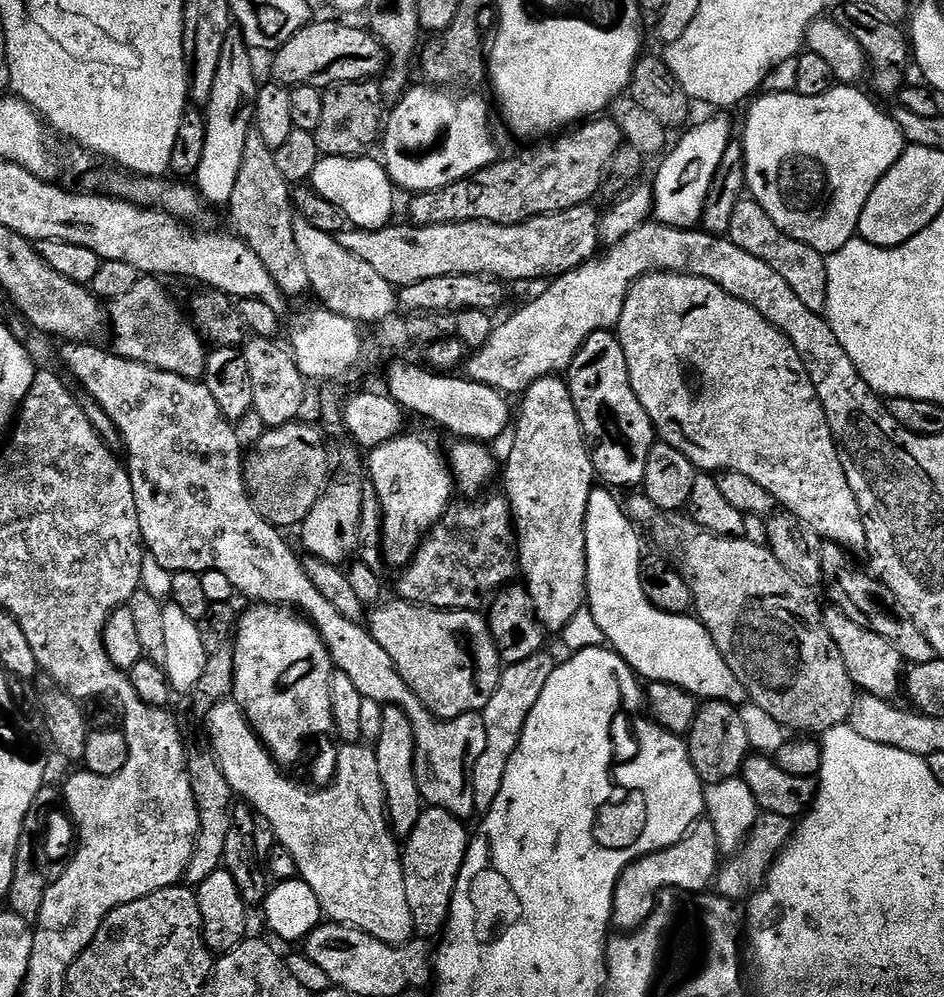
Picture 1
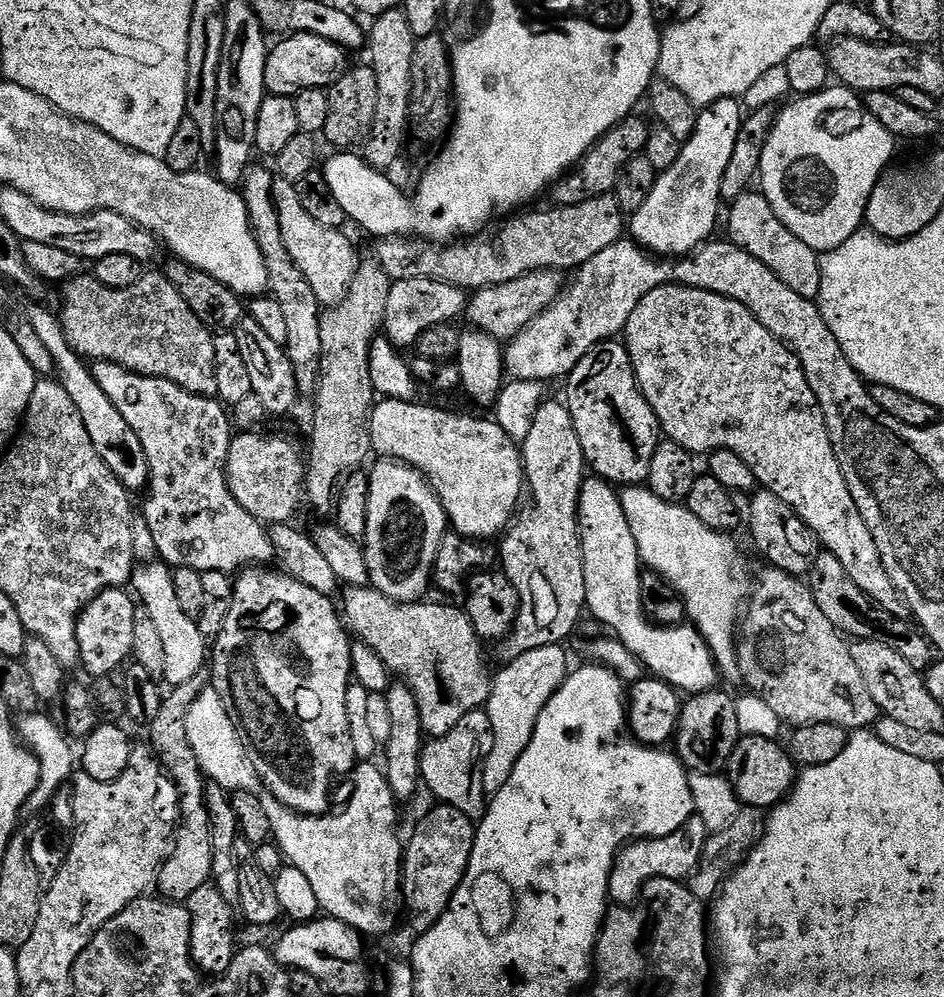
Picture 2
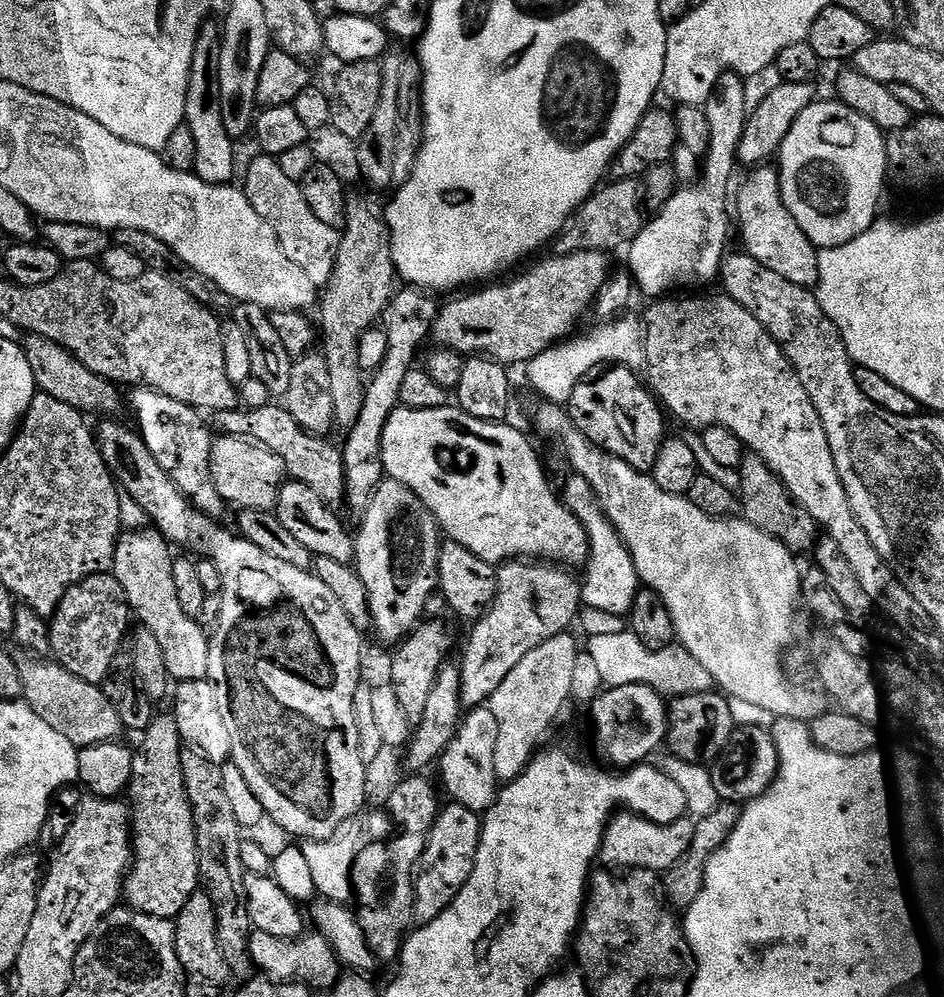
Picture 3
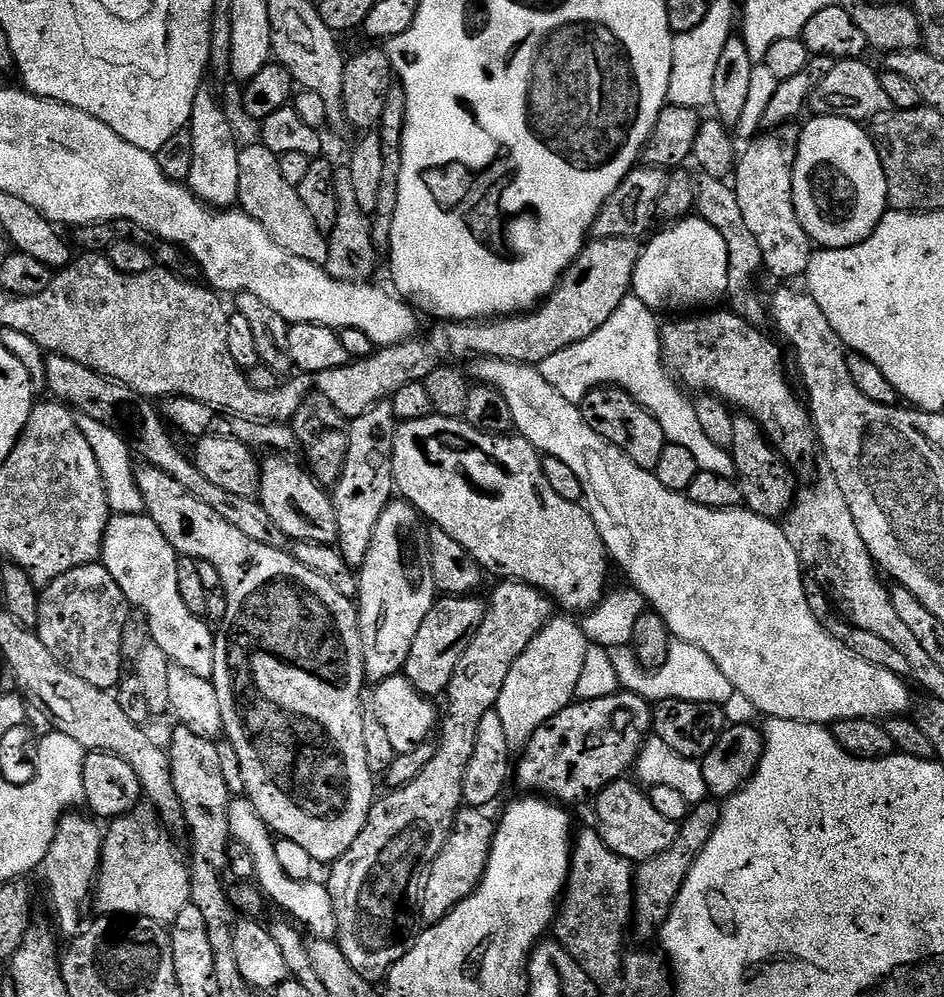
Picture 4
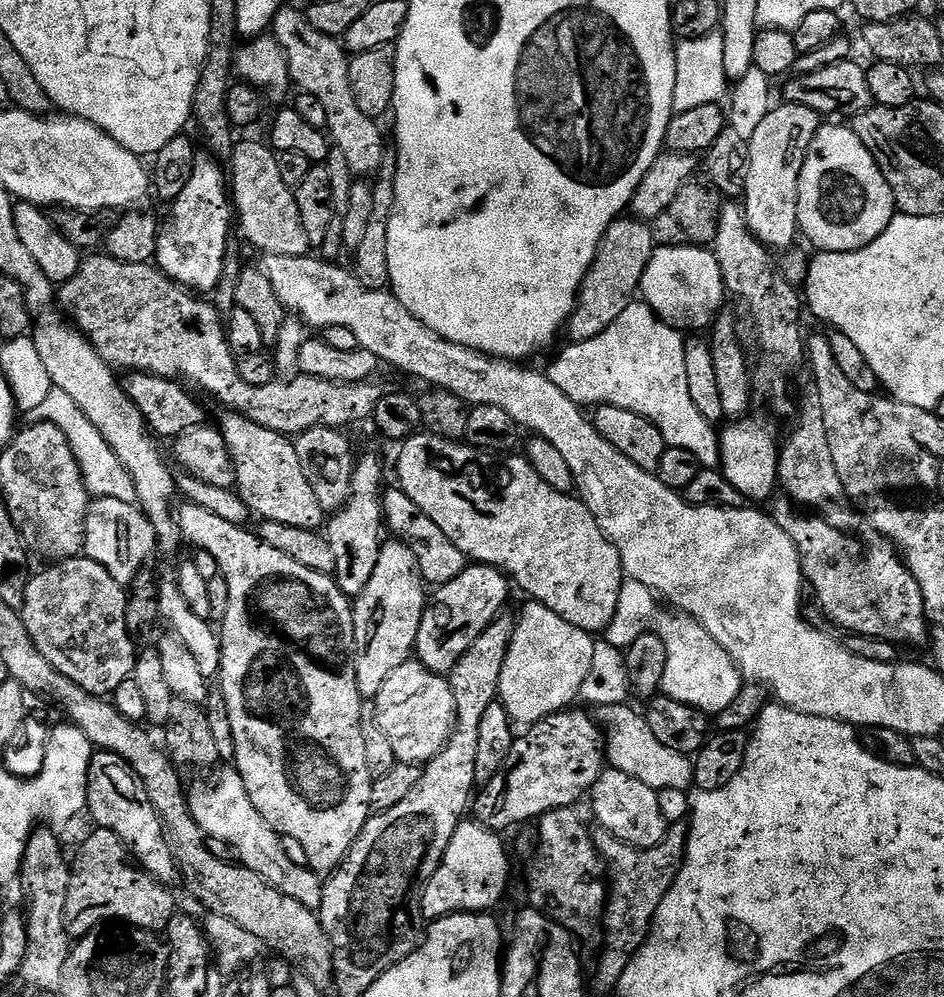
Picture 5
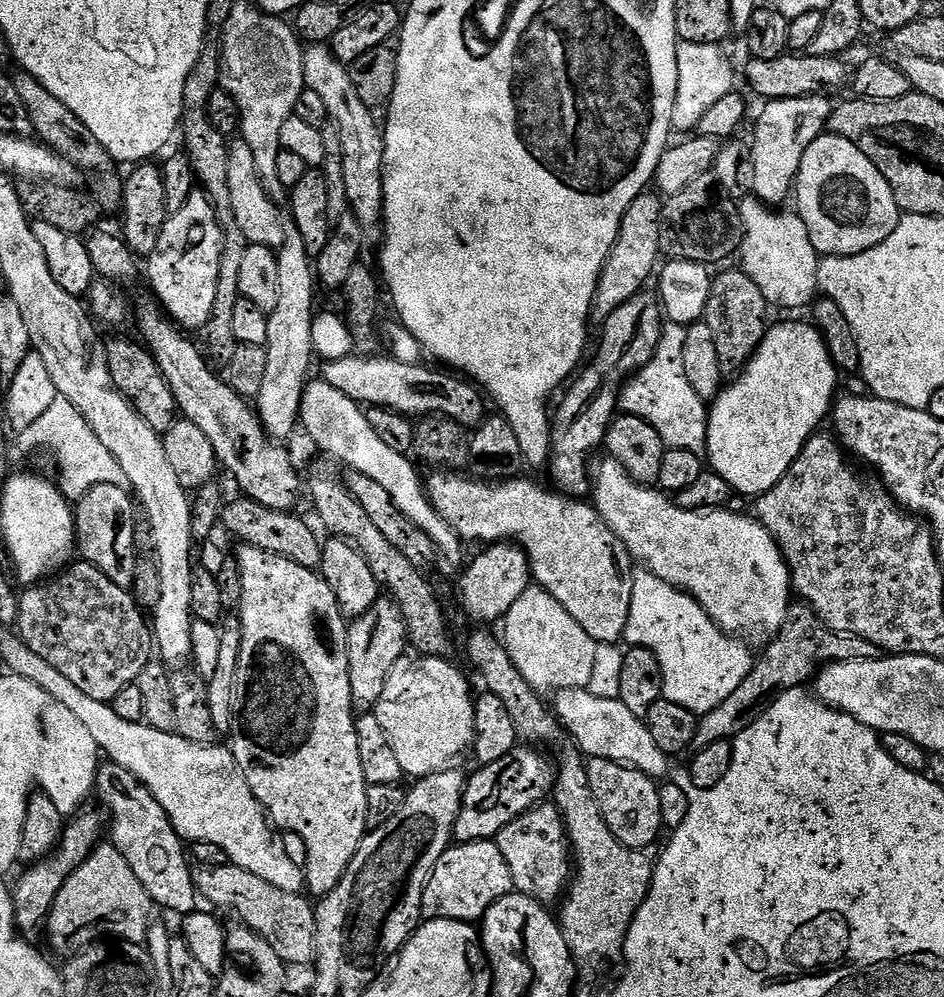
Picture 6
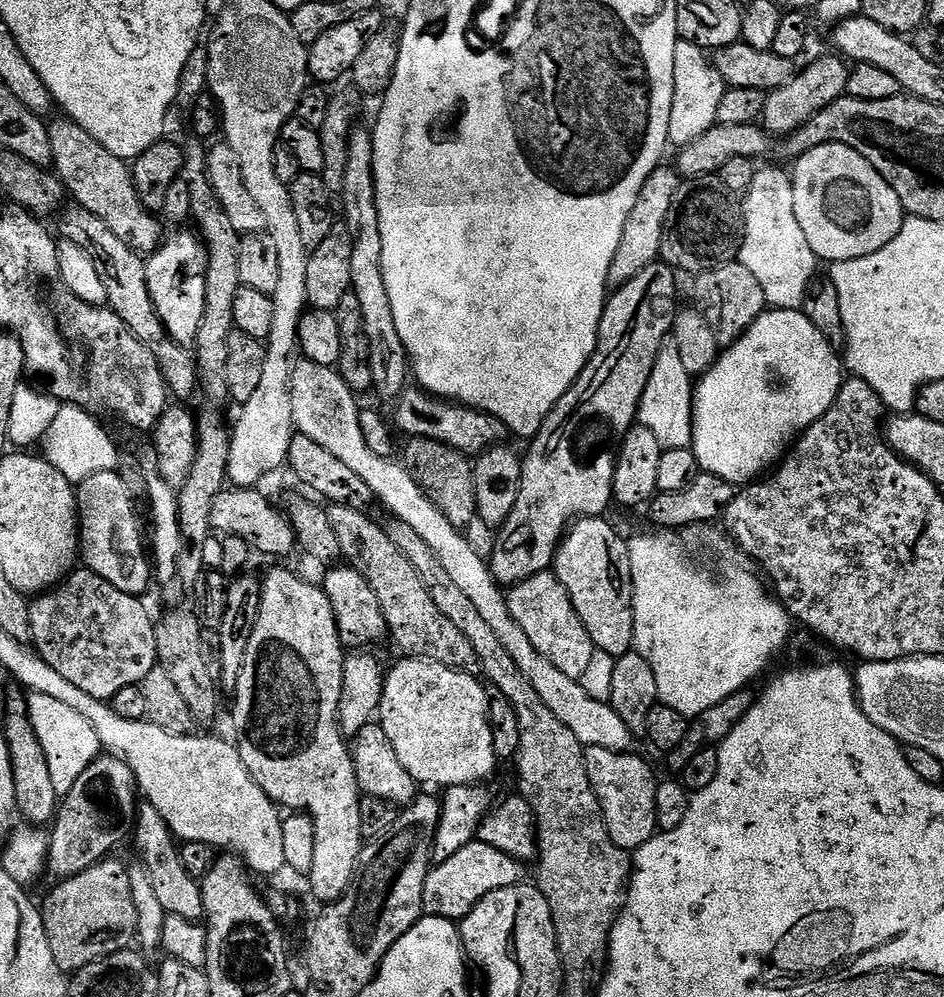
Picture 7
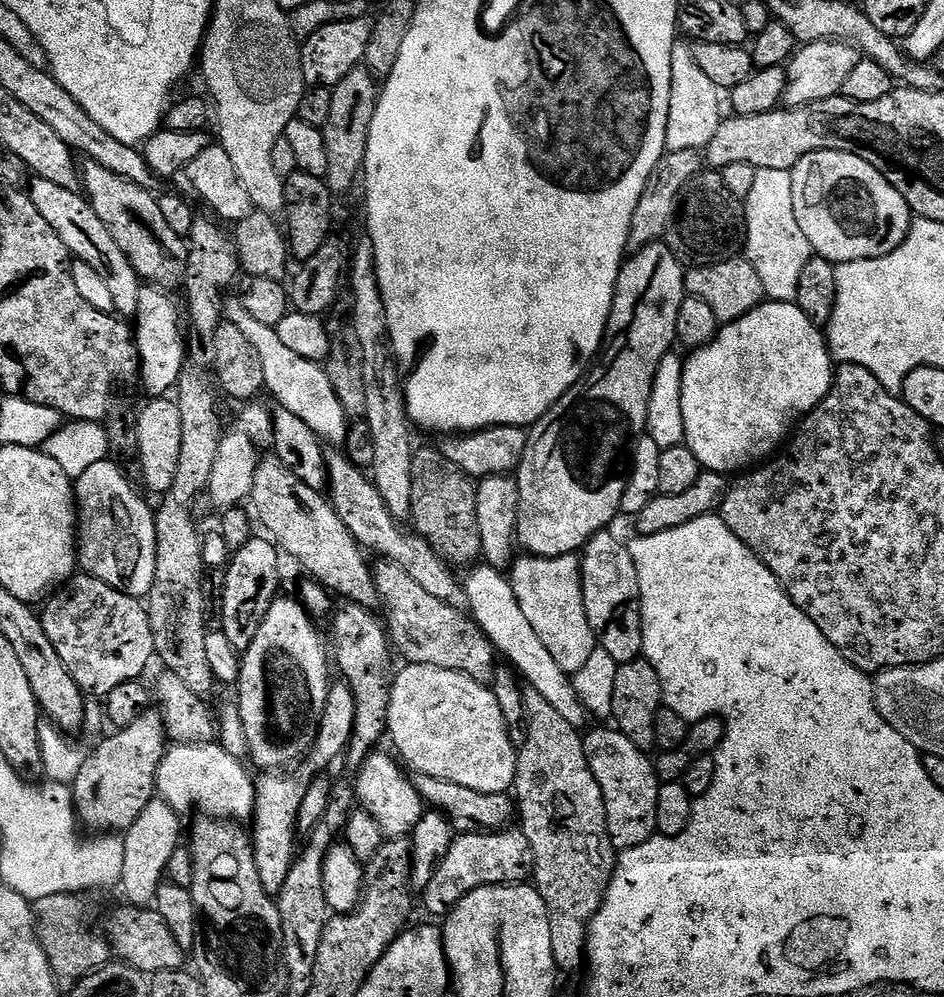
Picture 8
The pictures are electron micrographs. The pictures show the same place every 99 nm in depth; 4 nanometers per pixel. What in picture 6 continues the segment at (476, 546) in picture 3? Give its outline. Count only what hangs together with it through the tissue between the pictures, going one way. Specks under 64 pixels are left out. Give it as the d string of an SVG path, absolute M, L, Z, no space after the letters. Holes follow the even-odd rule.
M436 470L433 473L426 480L428 499L461 541L481 540L484 546L497 542L515 542L528 556L533 581L554 594L554 598L558 598L558 602L562 602L562 607L570 613L570 618L574 618L574 622L578 622L578 626L582 626L582 630L586 630L586 634L590 634L597 645L619 645L624 640L626 622L630 618L634 561L628 547L618 538L618 534L614 534L614 530L610 530L610 526L591 503L565 496L556 490L547 492L534 481L525 478L489 482L471 475L460 476L464 474L456 470Z

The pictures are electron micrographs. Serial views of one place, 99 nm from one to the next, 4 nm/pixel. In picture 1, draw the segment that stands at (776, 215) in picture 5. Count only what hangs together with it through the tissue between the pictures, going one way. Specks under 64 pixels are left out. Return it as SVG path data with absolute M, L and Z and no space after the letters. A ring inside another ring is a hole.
M745 198L734 206L734 219L730 222L728 236L740 247L746 250L746 254L754 254L754 258L762 258L766 266L771 266L777 274L782 274L782 278L794 294L798 294L798 299L806 305L809 310L823 313L826 306L826 266L827 259L810 246L790 238L762 210L762 206L751 198Z

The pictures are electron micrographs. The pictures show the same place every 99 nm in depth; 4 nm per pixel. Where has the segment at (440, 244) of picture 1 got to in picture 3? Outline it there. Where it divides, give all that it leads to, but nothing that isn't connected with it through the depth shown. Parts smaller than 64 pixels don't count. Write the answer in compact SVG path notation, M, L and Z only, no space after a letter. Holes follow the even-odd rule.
M632 178L608 182L597 188L564 225L564 229L554 241L555 251L561 256L575 252L611 253L612 248L623 249L631 245L646 223L646 215L644 216L643 210L640 209L640 196L642 200L641 185Z

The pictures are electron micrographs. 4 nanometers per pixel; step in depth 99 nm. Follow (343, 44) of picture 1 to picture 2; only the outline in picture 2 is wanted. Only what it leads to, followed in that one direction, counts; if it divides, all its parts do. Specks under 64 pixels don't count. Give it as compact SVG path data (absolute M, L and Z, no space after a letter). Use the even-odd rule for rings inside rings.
M294 32L277 39L268 50L264 90L269 96L296 97L302 90L332 87L350 67L349 53L326 38L306 32Z

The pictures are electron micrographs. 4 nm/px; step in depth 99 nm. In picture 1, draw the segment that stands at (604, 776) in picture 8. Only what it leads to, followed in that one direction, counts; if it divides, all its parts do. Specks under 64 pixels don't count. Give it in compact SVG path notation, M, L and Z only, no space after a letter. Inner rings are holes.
M701 818L689 828L681 840L674 842L674 846L663 848L649 856L641 856L622 873L620 881L616 883L611 927L620 934L631 934L641 928L652 916L662 892L675 890L693 894L707 893L713 887L721 863L718 834L711 820Z

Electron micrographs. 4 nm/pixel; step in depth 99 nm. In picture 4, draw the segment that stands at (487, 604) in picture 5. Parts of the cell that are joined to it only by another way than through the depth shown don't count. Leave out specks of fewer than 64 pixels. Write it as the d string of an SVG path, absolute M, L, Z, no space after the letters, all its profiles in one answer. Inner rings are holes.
M476 594L441 595L430 614L426 614L422 626L418 626L418 634L414 637L414 646L410 646L410 658L406 658L402 675L412 683L414 690L423 696L437 698L436 696L443 697L447 693L461 649L468 643L484 617L486 604L483 599L479 600L480 598Z

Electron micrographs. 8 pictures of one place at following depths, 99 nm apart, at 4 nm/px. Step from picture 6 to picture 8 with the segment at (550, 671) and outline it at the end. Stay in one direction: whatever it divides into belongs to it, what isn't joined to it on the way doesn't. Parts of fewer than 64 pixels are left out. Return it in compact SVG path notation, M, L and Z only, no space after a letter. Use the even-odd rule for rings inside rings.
M521 555L510 569L514 598L522 606L522 614L534 626L534 634L542 638L542 646L550 650L554 662L569 674L582 670L598 647L596 635L586 618L582 594L579 555L529 556Z

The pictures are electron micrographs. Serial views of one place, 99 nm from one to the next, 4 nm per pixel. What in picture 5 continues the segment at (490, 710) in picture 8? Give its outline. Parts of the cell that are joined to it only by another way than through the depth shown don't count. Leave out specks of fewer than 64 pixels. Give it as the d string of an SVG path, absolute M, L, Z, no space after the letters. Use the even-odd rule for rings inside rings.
M415 658L398 666L398 670L386 678L386 686L374 697L374 704L378 726L382 726L382 734L386 734L399 763L423 766L433 760L452 737L456 715L448 681L441 673L426 670Z

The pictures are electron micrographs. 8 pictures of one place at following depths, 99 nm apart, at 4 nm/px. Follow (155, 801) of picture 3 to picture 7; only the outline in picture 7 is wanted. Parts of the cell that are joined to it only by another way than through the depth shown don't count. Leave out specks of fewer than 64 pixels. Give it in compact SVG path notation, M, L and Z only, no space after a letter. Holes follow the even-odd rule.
M116 858L101 860L100 863L90 866L90 870L72 876L69 880L59 881L55 886L57 888L45 898L44 904L42 900L42 911L46 938L50 942L54 962L58 962L63 972L75 974L102 958L133 947L138 936L138 910L134 910L134 898L130 894L130 874L125 865L120 865Z

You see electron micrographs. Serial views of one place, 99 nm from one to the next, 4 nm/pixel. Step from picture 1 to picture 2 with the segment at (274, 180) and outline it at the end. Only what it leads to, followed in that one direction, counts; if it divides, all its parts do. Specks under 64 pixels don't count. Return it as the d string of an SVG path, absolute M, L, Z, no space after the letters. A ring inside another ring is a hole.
M259 162L253 163L248 171L244 173L242 195L248 211L248 221L252 227L252 233L258 242L258 250L262 250L262 256L268 267L268 284L271 295L278 302L278 306L282 306L282 315L286 321L286 342L284 347L290 358L290 366L294 366L296 385L300 387L301 393L307 394L308 392L308 394L312 394L315 393L320 381L320 355L322 354L320 313L322 305L318 302L314 289L310 287L310 282L306 282L302 270L298 270L298 266L294 266L294 258L290 258L290 250L286 250L286 242L282 242L282 226L278 222L278 210L276 209L274 194L272 193L274 176L269 169L268 172Z

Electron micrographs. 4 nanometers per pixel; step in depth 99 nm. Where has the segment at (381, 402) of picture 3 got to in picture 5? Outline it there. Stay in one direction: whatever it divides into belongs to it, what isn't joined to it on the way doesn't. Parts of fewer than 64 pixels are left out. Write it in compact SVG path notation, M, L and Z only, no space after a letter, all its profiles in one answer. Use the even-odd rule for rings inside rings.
M372 452L366 453L361 460L359 457L355 461L352 470L352 493L350 498L344 503L340 511L331 513L327 517L326 527L322 532L326 542L330 542L330 551L334 557L334 570L330 575L335 580L338 590L342 590L342 594L349 598L360 596L362 590L366 590L366 586L370 583L370 578L374 575L374 566L378 566L378 554L382 543L380 528L382 532L382 525L384 524L382 489L385 487L385 484L383 462Z

